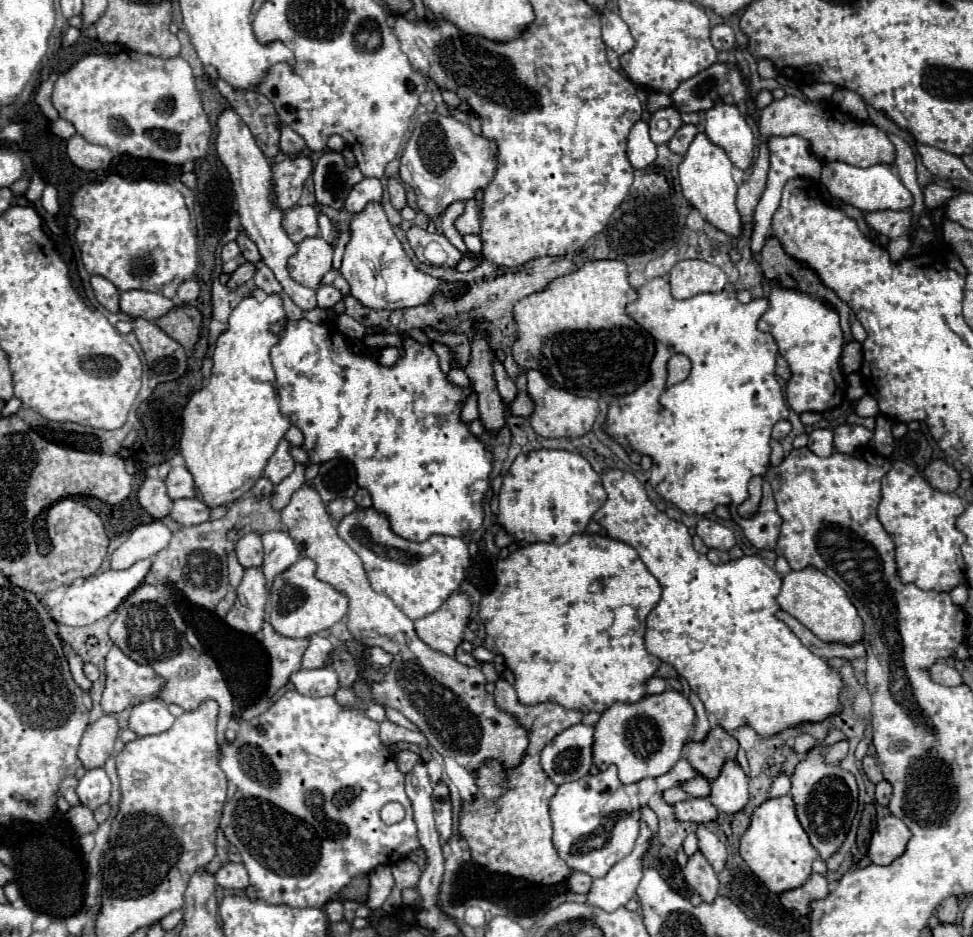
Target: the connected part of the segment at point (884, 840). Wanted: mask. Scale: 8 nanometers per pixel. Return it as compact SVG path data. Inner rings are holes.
M886 816L878 822L874 834L872 834L872 842L868 848L868 858L872 864L890 864L896 856L904 854L906 842L910 840L910 830L908 826L896 818L896 816Z

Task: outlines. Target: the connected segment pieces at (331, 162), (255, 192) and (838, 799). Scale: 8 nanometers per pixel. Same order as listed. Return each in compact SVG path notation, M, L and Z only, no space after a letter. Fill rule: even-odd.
M324 152L312 172L316 202L334 210L344 210L344 200L352 186L364 180L358 166L348 166L342 152Z
M224 110L218 118L218 140L216 140L216 150L218 158L230 172L230 180L234 186L234 196L238 202L238 214L240 214L240 224L244 234L258 246L258 252L262 256L262 262L274 272L276 280L280 282L284 294L300 308L300 310L312 310L316 308L316 290L306 288L298 282L294 282L288 274L288 258L296 252L296 244L290 240L286 230L282 228L282 218L284 212L272 202L274 196L274 182L272 182L272 168L268 158L262 154L258 148L250 128L236 116L236 112Z
M820 746L812 748L804 760L792 772L792 788L790 794L796 804L796 816L806 830L810 844L816 848L822 860L828 860L836 854L850 830L850 824L856 816L858 808L858 786L850 772L842 770L840 766L828 766L824 756L820 754Z

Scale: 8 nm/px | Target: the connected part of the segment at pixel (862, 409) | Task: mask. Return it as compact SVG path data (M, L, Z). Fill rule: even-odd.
M864 396L856 402L856 414L858 416L876 416L878 414L878 402L872 396Z

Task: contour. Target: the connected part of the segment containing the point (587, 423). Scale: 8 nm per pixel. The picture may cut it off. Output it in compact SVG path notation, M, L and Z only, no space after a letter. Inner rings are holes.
M528 370L528 396L534 400L534 412L530 416L530 424L538 436L544 438L578 438L592 430L598 416L598 402L592 398L576 396L566 390L556 390L548 386L544 376L536 370Z

